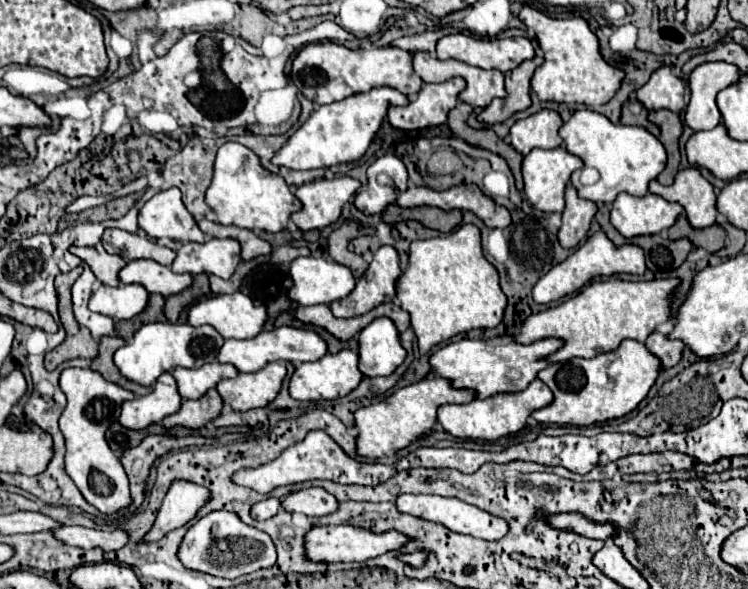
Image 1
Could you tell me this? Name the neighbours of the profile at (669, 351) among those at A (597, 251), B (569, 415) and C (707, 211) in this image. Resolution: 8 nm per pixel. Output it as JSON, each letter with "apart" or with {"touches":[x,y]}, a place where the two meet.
{"A":"apart","B":{"touches":[653,355]},"C":"apart"}

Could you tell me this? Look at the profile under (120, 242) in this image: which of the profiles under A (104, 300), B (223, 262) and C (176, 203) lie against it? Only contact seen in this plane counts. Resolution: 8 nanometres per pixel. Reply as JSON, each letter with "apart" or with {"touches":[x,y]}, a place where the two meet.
{"A":"apart","B":{"touches":[173,259]},"C":{"touches":[152,238]}}

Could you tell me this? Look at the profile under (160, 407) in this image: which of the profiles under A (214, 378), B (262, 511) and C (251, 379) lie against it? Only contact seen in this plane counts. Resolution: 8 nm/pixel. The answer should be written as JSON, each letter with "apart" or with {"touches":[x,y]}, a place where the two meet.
{"A":{"touches":[176,386]},"B":"apart","C":"apart"}

